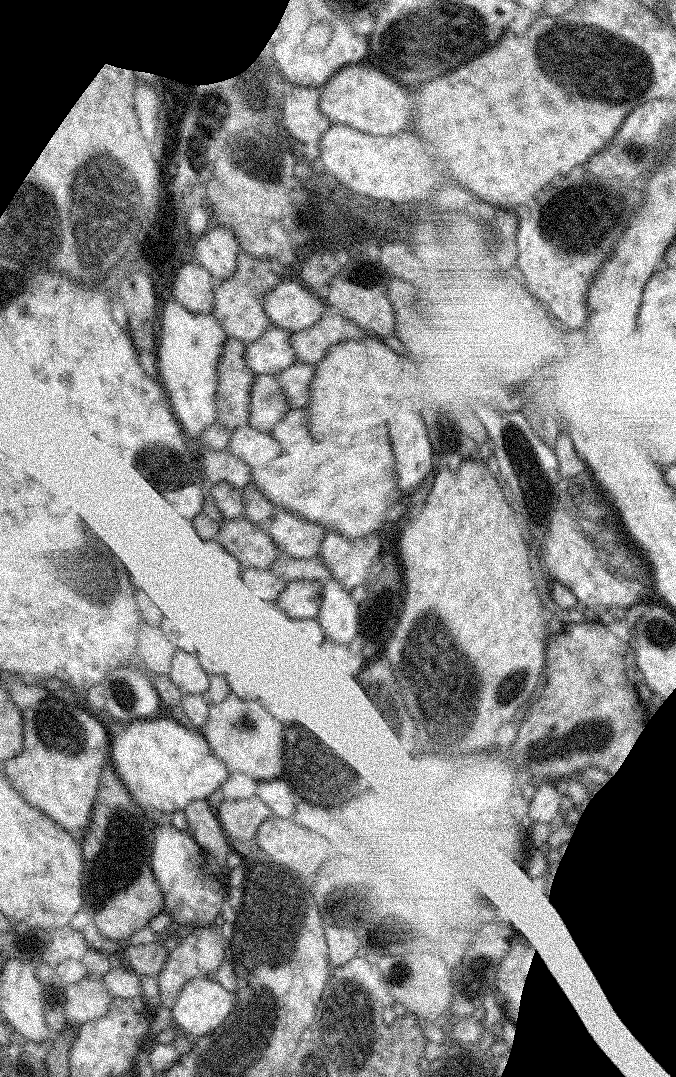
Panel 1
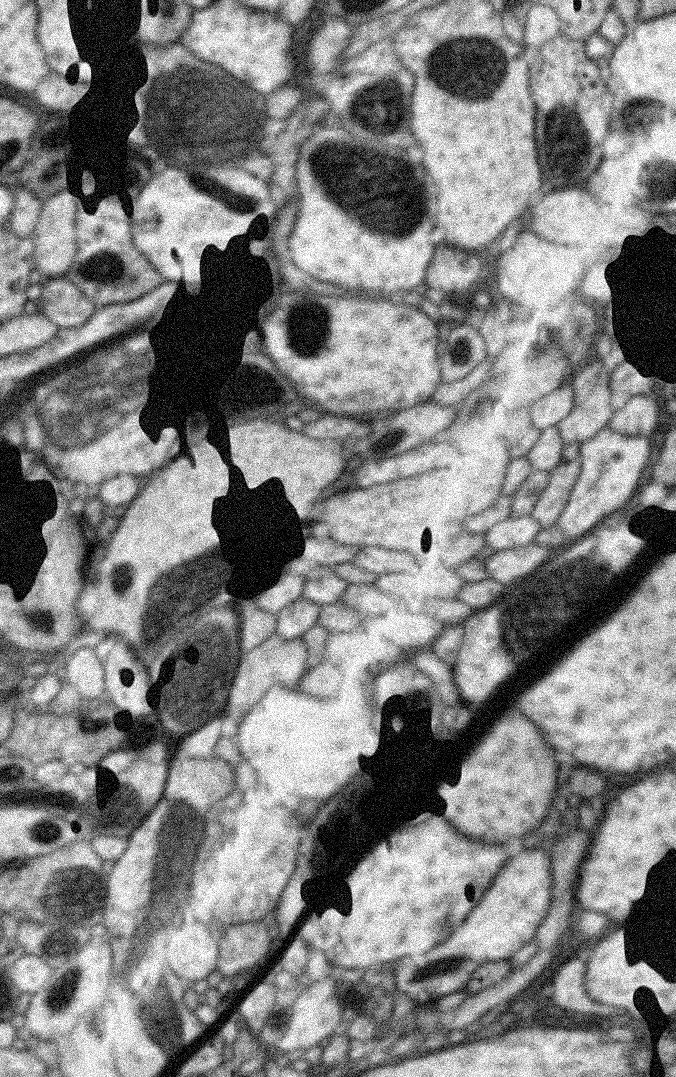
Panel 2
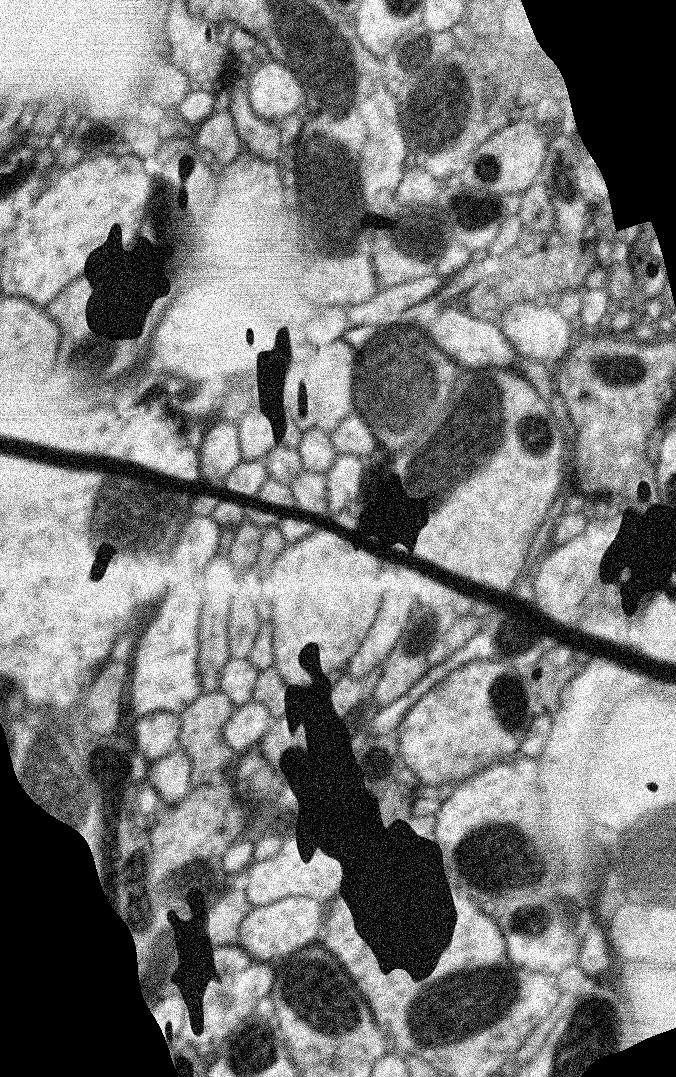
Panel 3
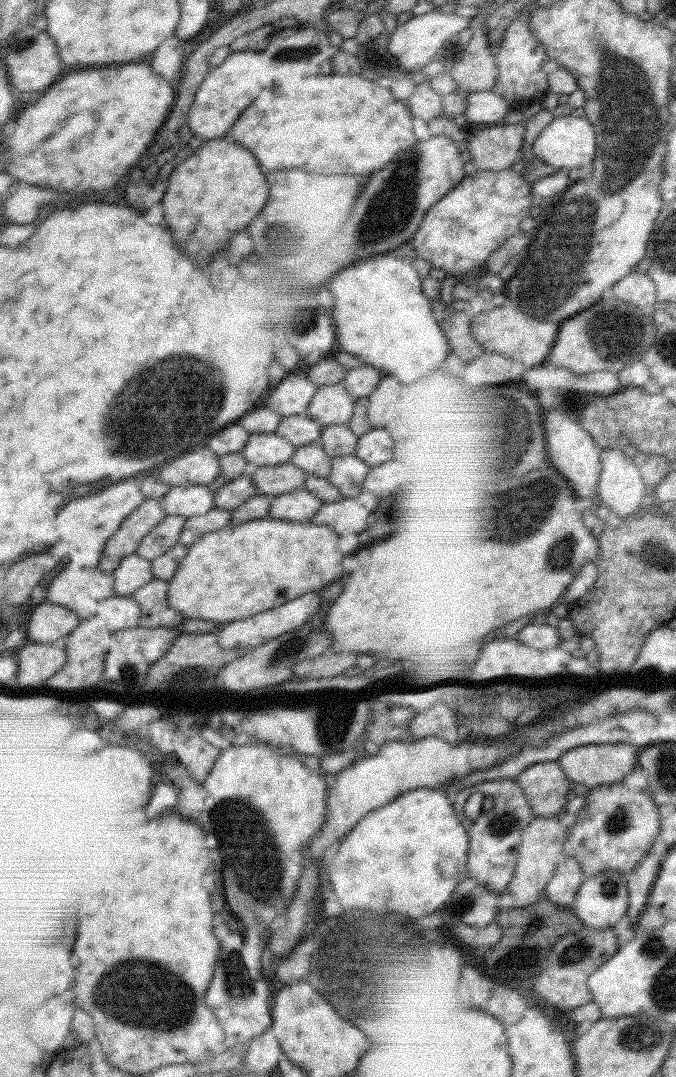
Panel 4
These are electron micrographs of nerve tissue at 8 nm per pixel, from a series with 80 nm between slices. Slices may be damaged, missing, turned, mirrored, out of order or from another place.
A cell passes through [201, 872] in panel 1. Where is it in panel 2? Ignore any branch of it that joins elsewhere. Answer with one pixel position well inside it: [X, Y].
[257, 846]

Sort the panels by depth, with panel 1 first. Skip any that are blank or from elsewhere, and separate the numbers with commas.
1, 3, 4, 2

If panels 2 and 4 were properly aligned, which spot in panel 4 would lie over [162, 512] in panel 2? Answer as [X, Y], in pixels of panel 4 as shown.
[501, 599]

